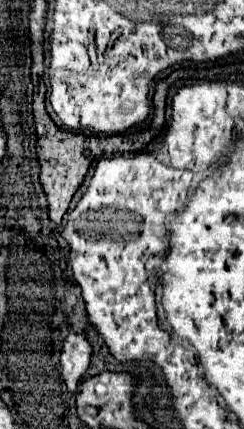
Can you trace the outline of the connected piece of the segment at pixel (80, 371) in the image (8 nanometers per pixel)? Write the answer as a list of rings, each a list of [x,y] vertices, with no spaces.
[[[71,332],[65,338],[61,352],[61,376],[71,392],[77,390],[79,380],[89,370],[91,356],[93,356],[93,348],[85,336]]]

